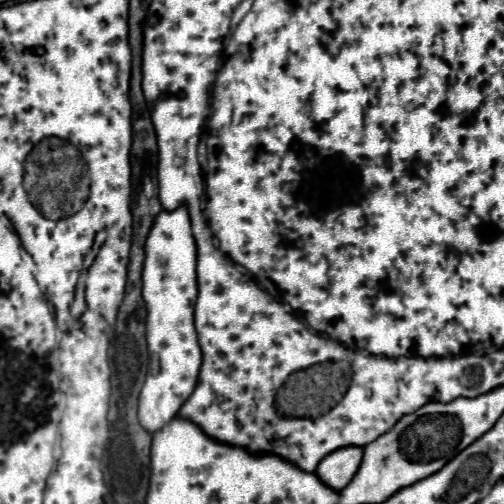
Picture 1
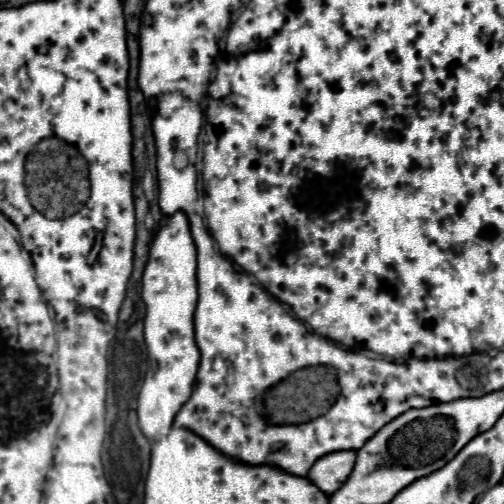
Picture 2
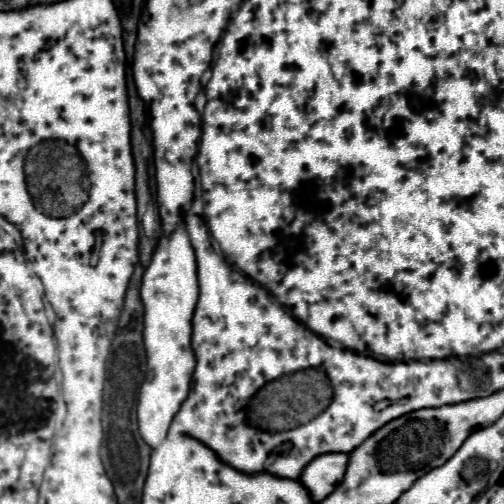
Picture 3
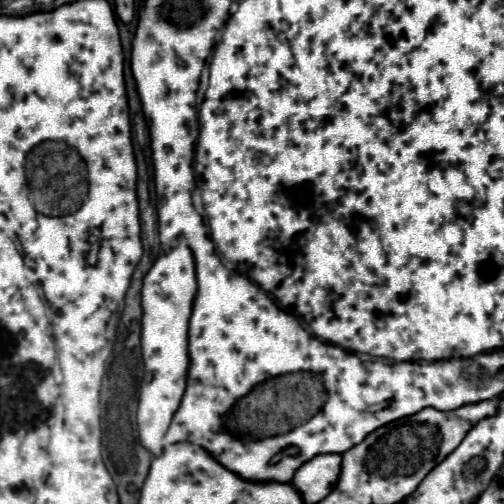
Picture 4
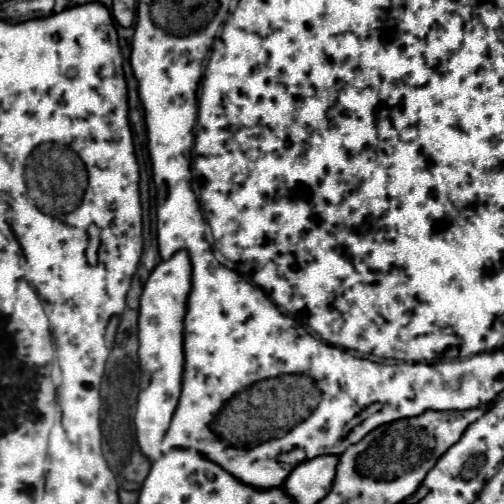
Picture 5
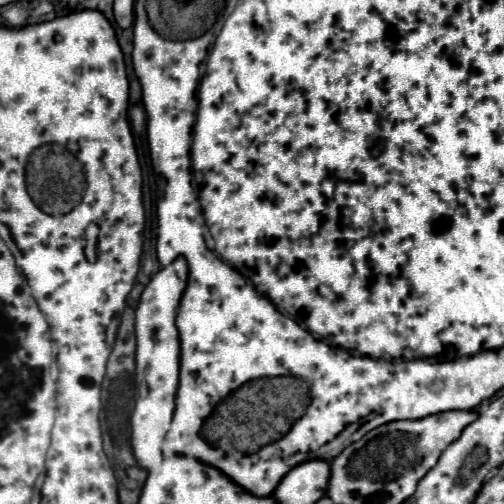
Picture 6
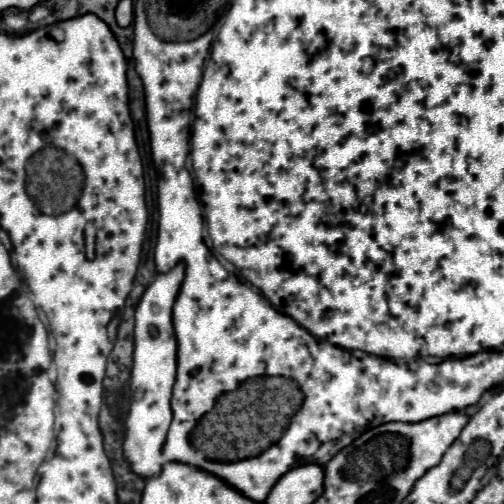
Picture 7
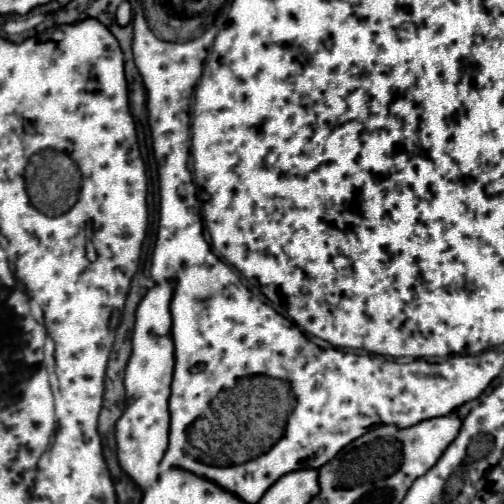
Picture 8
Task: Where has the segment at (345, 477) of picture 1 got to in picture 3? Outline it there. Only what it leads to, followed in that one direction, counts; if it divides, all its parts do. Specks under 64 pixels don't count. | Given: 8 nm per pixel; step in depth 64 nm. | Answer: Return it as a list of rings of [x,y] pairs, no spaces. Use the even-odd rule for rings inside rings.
[[[322,454],[316,456],[308,468],[304,468],[304,476],[300,476],[300,482],[308,488],[314,502],[322,502],[326,496],[330,496],[344,480],[344,472],[348,466],[348,454]]]

